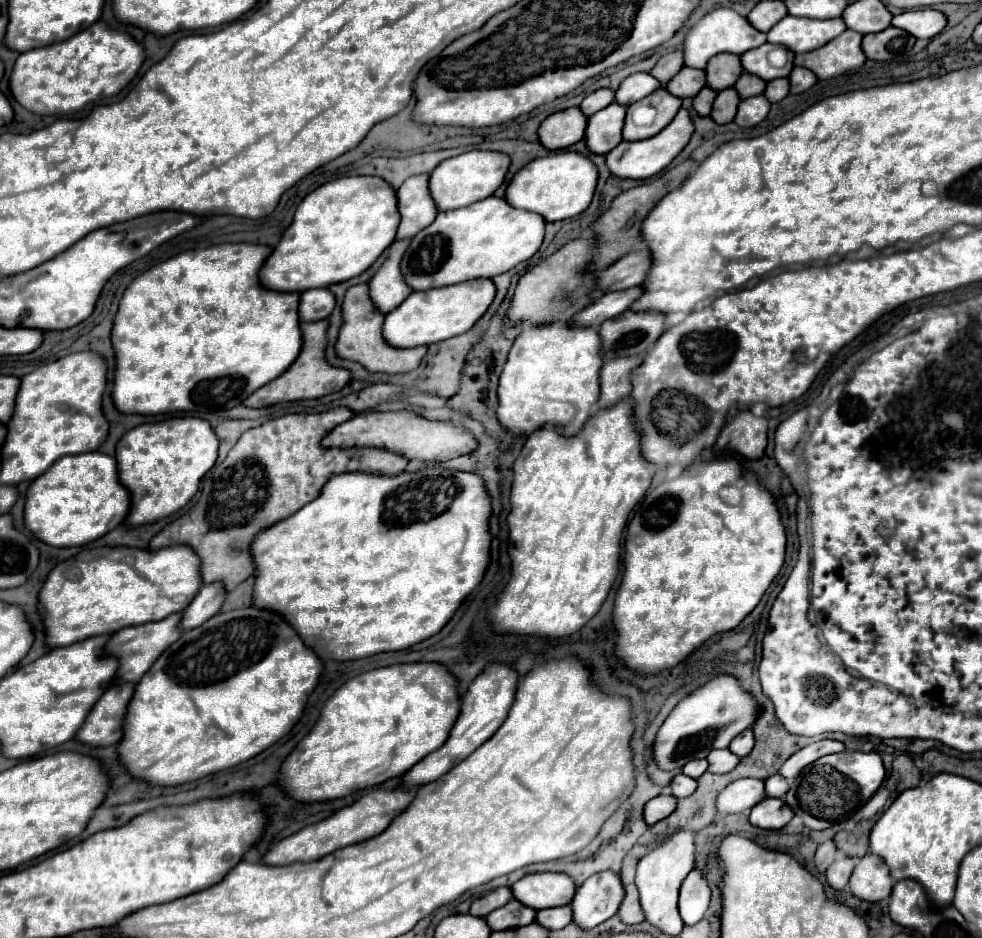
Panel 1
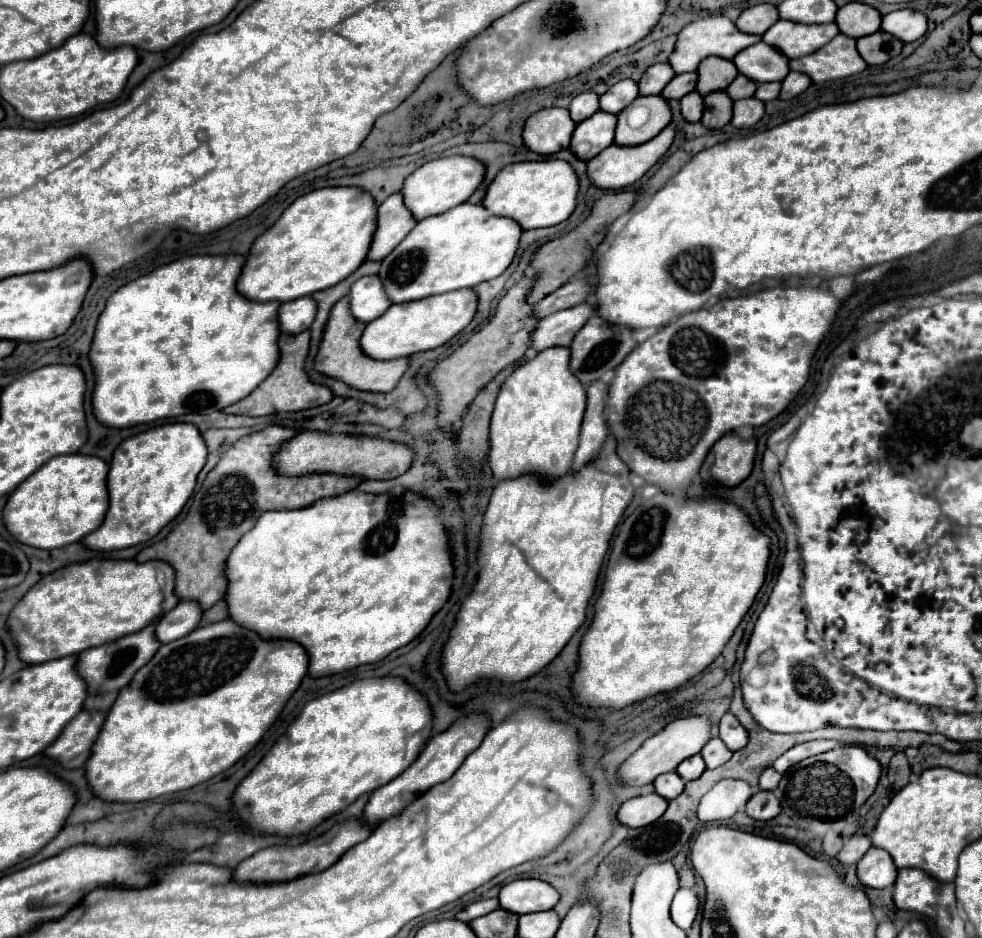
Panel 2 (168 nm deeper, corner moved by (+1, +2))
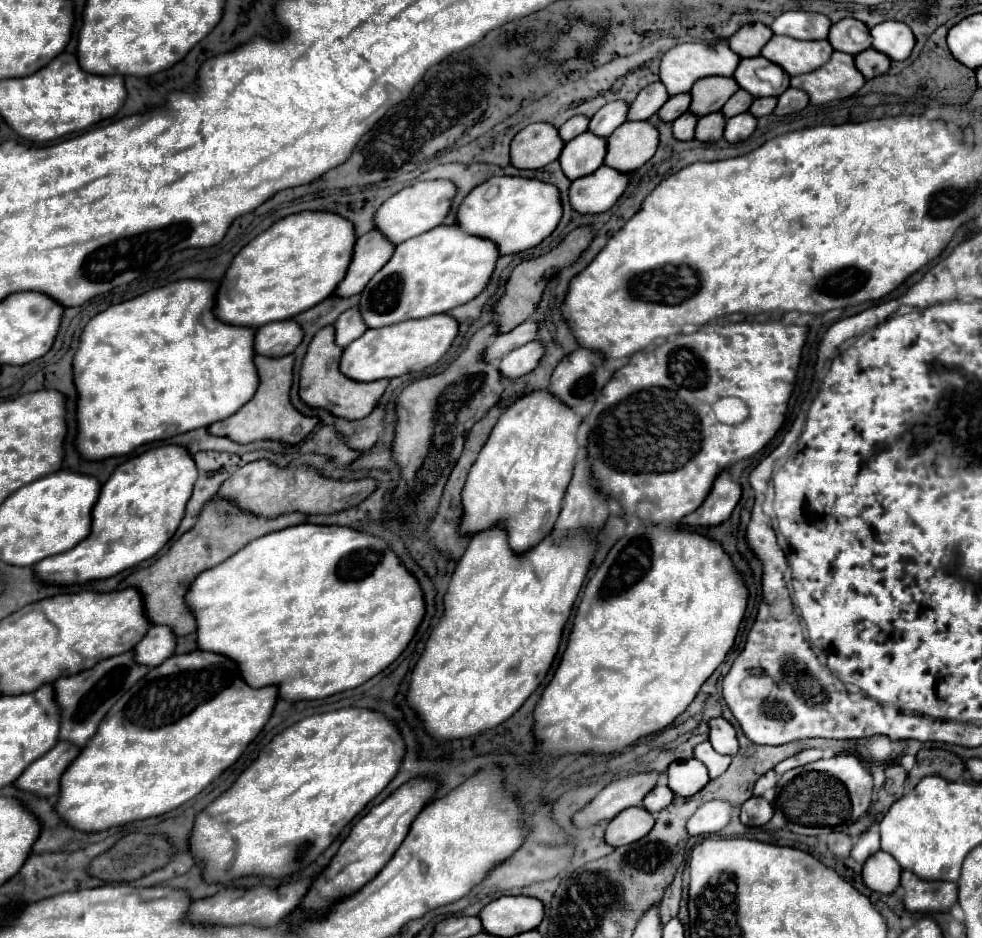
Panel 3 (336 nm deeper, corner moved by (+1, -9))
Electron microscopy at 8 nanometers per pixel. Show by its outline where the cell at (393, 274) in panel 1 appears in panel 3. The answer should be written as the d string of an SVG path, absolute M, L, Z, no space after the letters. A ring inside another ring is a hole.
M353 306L353 308L345 310L345 312L337 318L337 322L335 322L333 326L335 326L335 342L337 342L341 348L345 348L345 346L351 344L353 340L357 340L357 338L367 330L365 320L363 320L363 316L361 316L361 312L359 312L359 306Z

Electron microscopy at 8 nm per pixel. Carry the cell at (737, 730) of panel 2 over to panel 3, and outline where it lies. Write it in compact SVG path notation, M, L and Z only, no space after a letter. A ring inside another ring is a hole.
M713 718L709 722L709 742L711 746L719 752L719 754L727 754L727 756L735 756L739 752L739 742L737 742L737 734L735 728L723 720L723 718Z

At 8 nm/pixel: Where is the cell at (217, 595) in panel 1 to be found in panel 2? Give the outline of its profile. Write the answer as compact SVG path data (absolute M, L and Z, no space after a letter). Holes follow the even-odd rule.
M181 601L173 611L165 613L157 621L157 641L169 643L177 637L185 637L191 633L201 619L201 607L193 605L193 601Z

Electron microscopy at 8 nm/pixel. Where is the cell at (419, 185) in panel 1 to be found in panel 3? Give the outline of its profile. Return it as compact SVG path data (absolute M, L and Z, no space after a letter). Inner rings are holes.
M371 230L363 234L355 244L347 276L337 286L335 294L347 298L361 292L367 286L367 282L379 272L379 268L391 260L393 252L395 244L391 244L381 232Z

